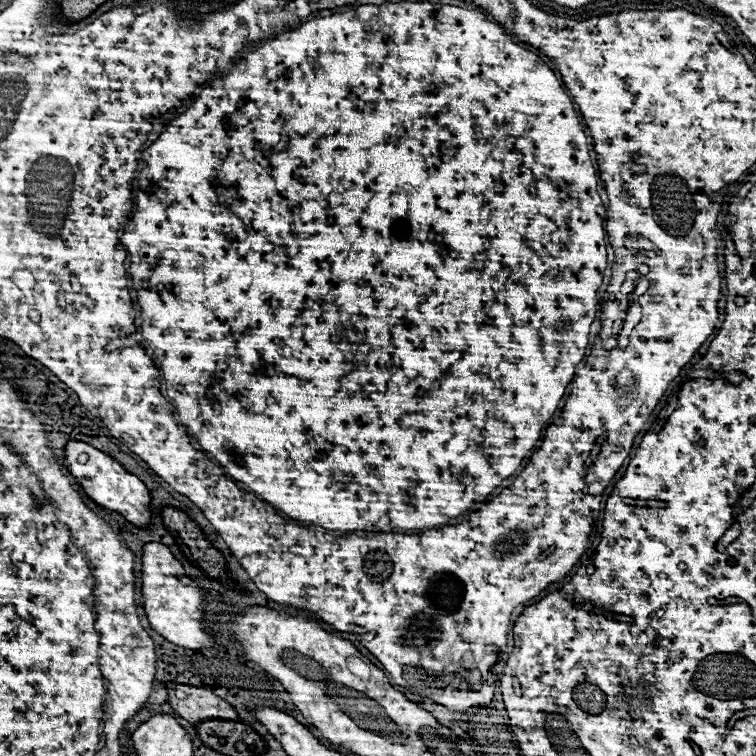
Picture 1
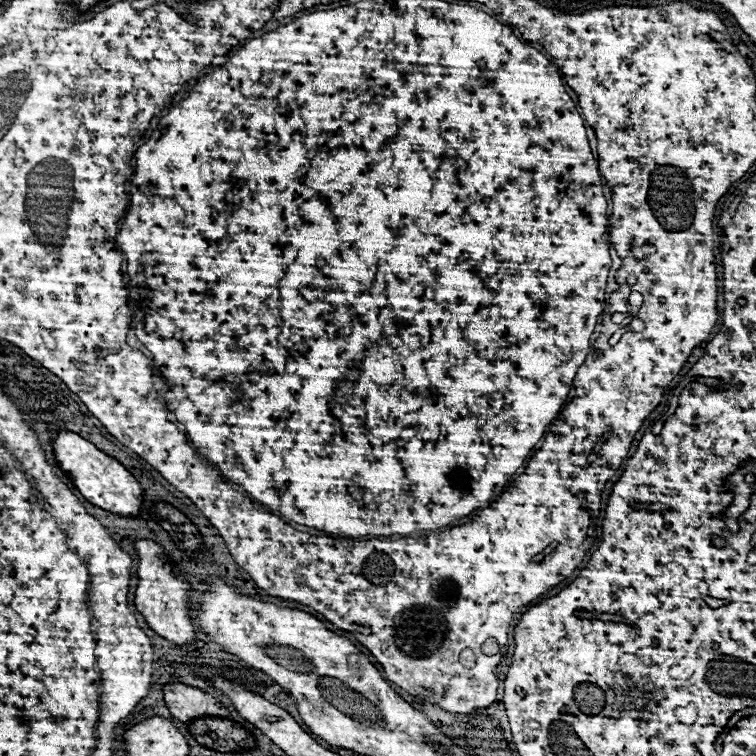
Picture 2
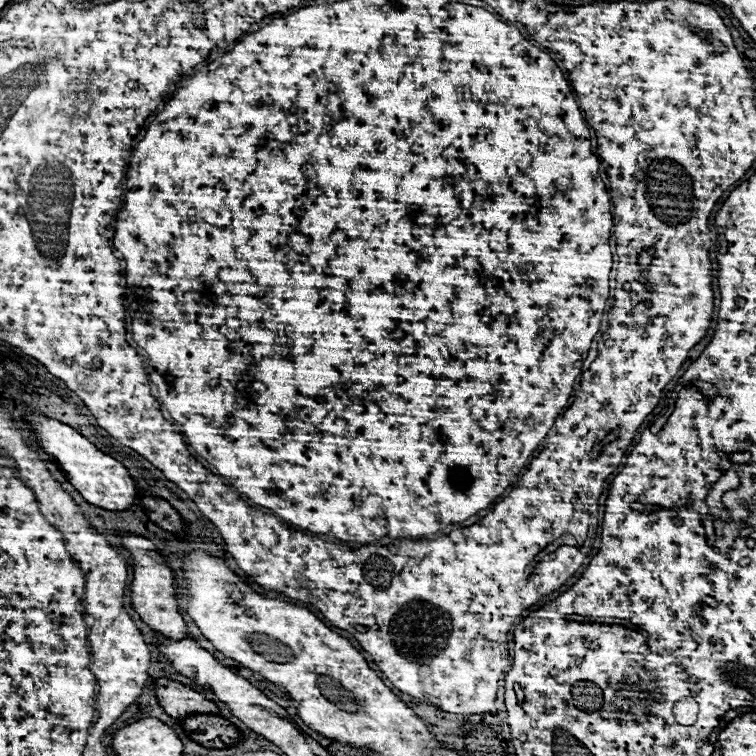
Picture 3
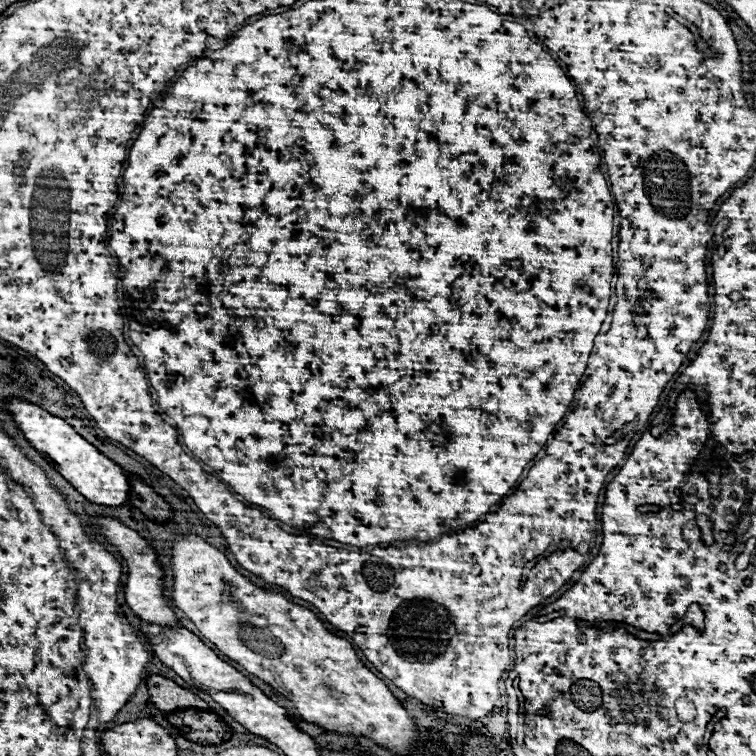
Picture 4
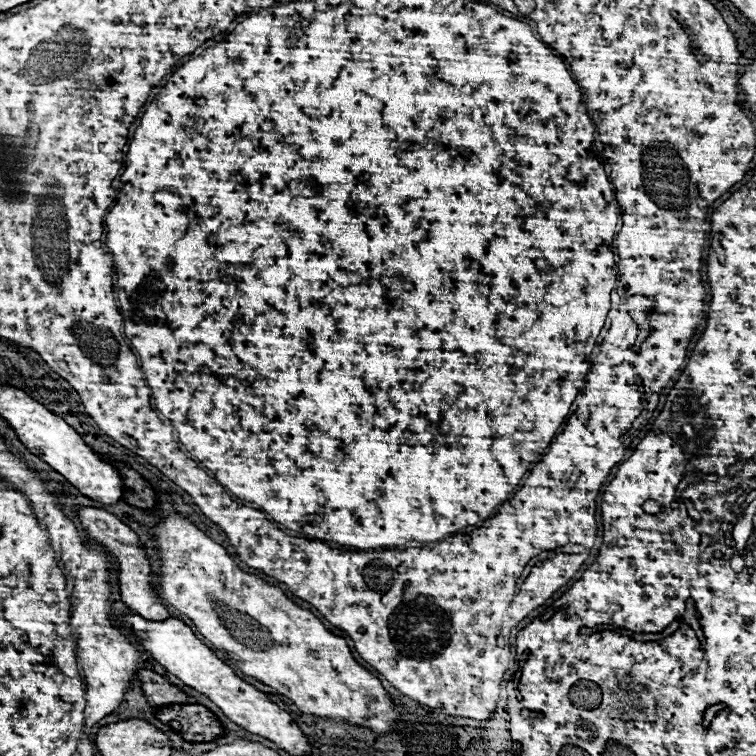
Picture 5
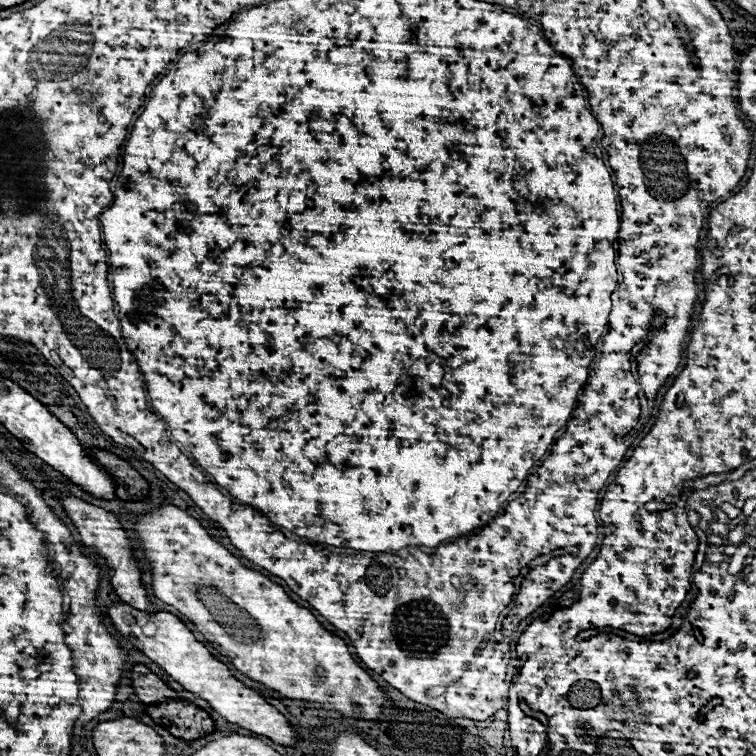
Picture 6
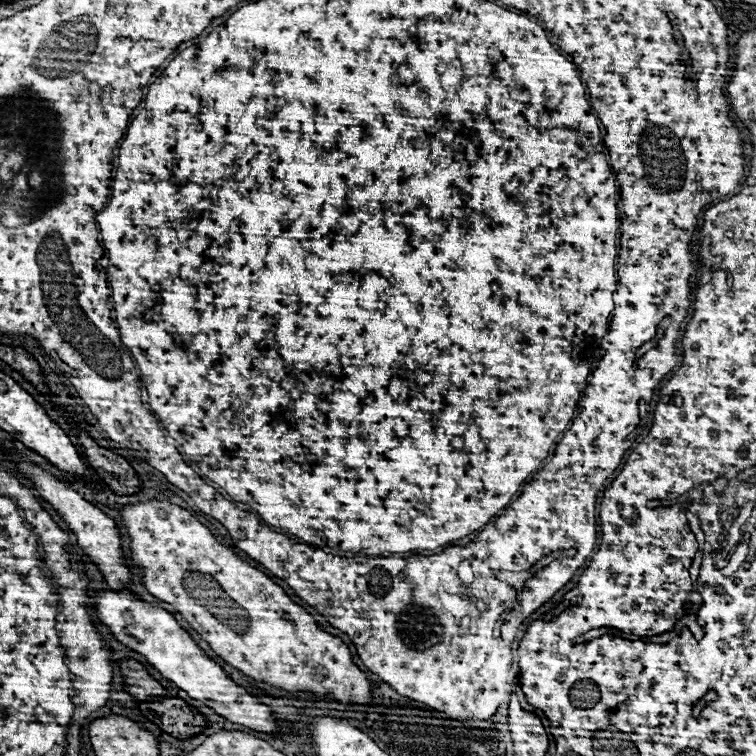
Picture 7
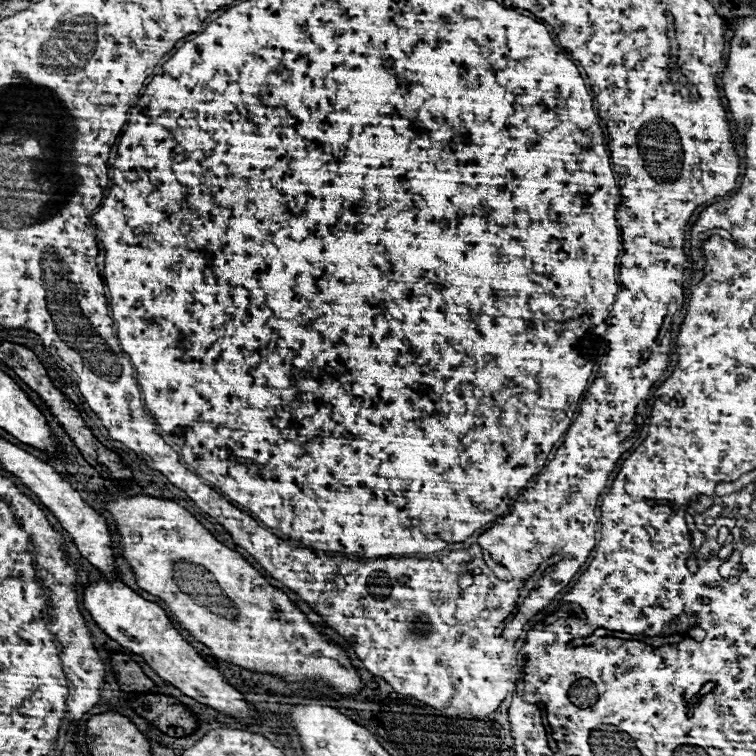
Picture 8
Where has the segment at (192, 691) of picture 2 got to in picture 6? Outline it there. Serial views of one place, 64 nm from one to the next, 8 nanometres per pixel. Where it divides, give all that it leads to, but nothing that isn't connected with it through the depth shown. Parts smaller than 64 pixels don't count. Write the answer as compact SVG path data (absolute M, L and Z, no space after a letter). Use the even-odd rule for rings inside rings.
M134 664L130 668L130 680L136 696L144 704L156 704L164 700L176 700L176 692L170 690L156 674L152 674L144 664Z

